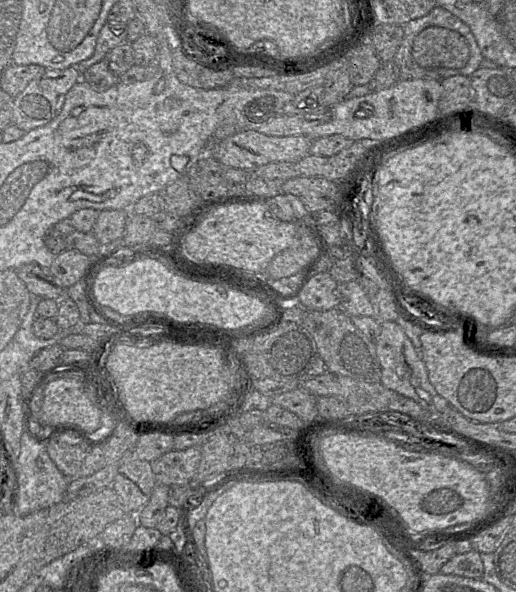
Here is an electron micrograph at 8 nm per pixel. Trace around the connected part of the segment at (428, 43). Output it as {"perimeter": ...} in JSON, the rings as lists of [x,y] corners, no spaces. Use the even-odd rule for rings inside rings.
{"perimeter":[[[431,26],[414,38],[412,55],[417,64],[425,69],[461,69],[468,63],[469,46],[459,33]]]}

